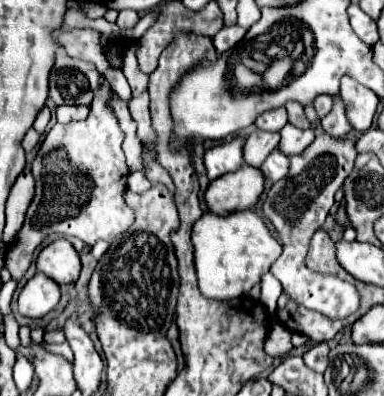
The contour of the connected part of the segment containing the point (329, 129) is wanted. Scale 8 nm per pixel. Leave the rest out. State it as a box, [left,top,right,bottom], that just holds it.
[321,98,351,138]

